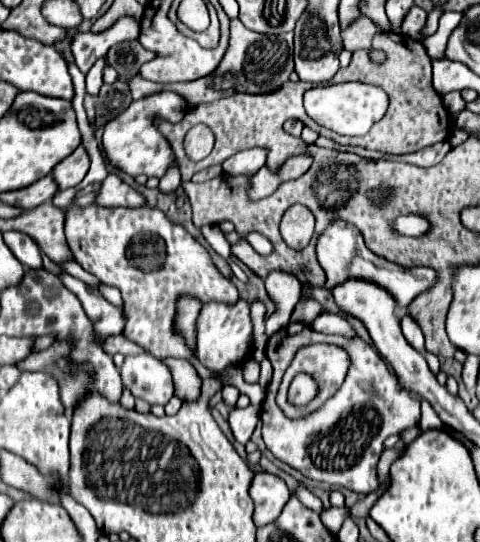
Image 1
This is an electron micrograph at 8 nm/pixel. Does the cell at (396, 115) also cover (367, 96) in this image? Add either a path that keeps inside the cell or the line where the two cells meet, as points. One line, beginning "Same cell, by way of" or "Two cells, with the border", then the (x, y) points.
Two cells, with the border (322, 126), (340, 135), (355, 137), (365, 135), (377, 122), (384, 118), (389, 107), (389, 95), (385, 94), (384, 89), (381, 87), (360, 83)

